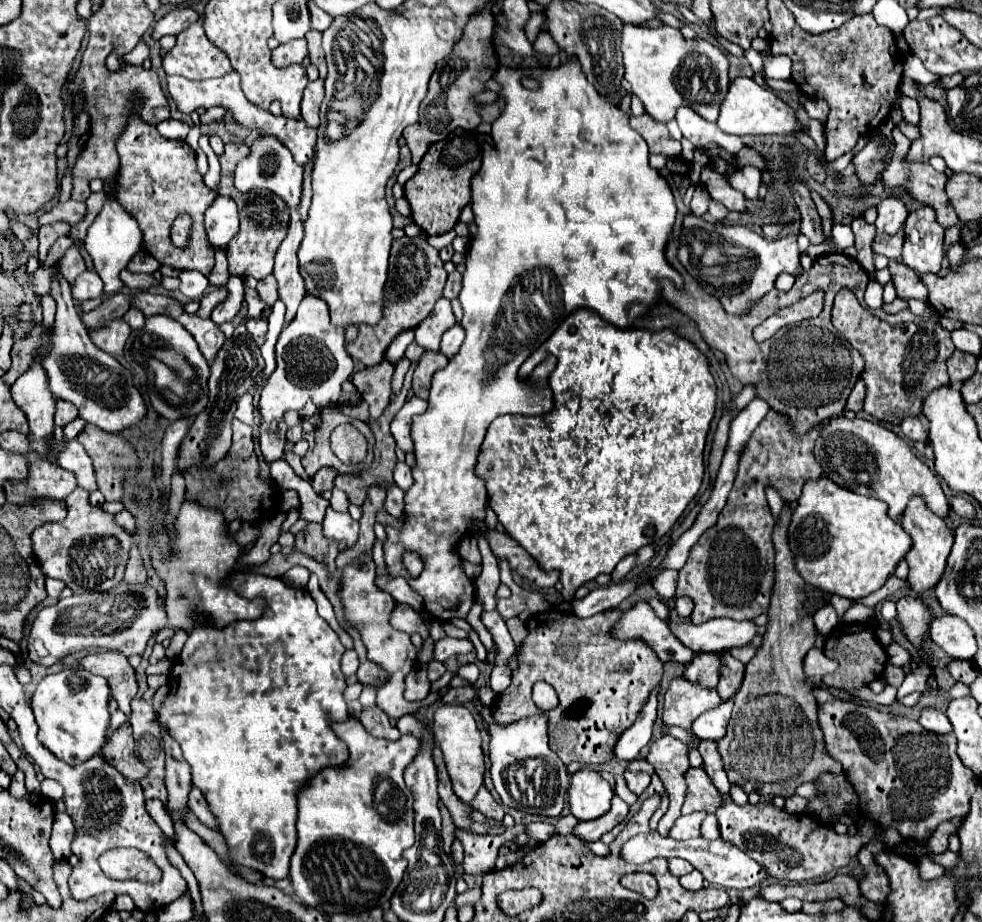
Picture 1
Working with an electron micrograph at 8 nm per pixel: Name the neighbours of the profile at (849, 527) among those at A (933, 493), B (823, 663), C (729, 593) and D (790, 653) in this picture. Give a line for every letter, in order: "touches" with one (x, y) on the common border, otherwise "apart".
A: touches (864, 495)
B: apart
C: touches (804, 484)
D: touches (795, 561)

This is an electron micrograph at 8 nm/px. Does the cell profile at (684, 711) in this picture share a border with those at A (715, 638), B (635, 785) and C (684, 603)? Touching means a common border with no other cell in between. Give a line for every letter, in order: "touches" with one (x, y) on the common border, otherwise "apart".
A: apart
B: apart
C: apart

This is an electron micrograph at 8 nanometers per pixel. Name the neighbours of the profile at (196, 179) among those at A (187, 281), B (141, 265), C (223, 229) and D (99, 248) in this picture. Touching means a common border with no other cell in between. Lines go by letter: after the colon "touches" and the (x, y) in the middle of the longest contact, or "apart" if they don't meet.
A: touches (195, 270)
B: touches (152, 256)
C: touches (204, 224)
D: touches (128, 213)

